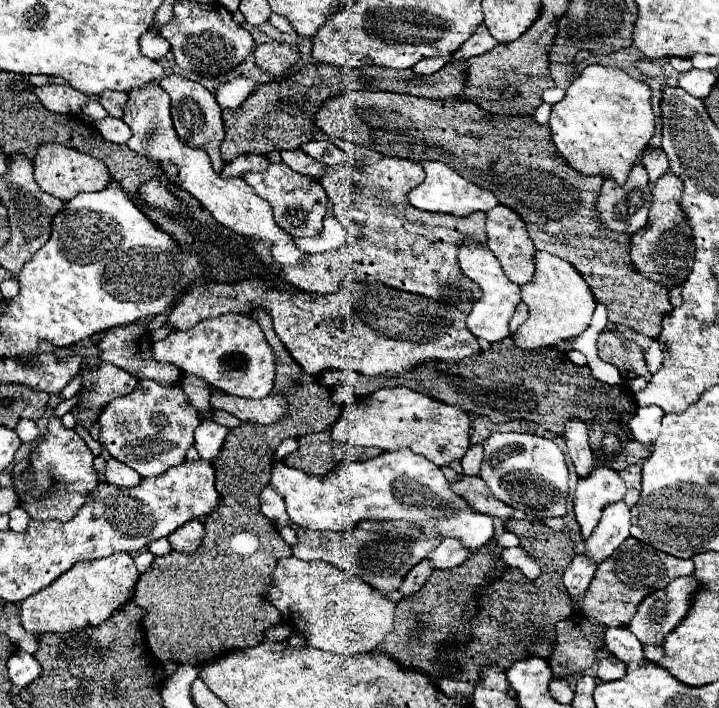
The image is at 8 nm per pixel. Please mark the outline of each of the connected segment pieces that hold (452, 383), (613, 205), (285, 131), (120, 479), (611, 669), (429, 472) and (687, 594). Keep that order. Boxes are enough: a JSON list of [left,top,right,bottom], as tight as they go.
[[320,337,650,469],[596,163,652,235],[220,61,464,163],[104,459,142,487],[598,657,626,683],[272,447,492,549],[628,575,700,645]]

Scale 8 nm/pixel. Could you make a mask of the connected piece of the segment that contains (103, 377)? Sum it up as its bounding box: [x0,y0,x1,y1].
[77,362,138,429]

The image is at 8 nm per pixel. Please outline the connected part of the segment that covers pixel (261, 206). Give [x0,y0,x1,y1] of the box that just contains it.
[122,85,306,265]

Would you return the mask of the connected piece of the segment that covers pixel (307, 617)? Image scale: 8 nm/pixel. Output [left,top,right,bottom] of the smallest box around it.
[268,557,394,657]

